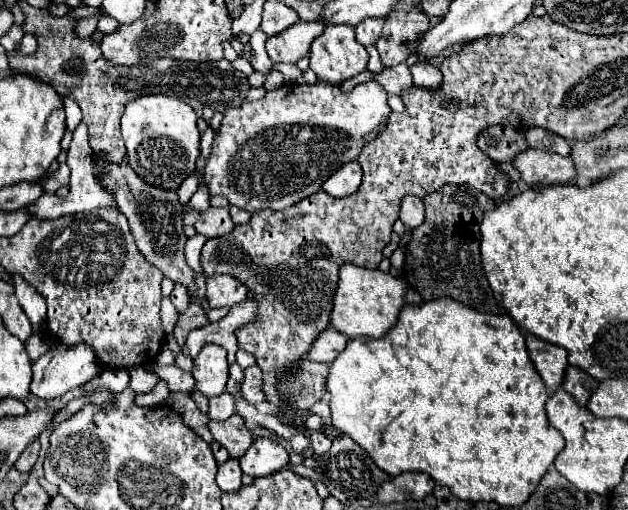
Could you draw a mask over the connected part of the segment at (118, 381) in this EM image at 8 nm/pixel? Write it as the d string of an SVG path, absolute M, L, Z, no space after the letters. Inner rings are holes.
M114 368L114 370L104 370L104 372L100 374L100 378L90 380L90 382L86 384L86 388L92 388L92 386L96 386L96 384L102 384L102 386L114 390L114 392L122 392L122 390L128 386L128 382L130 382L128 370L124 370L124 368L118 368L118 370L116 370L116 368Z

